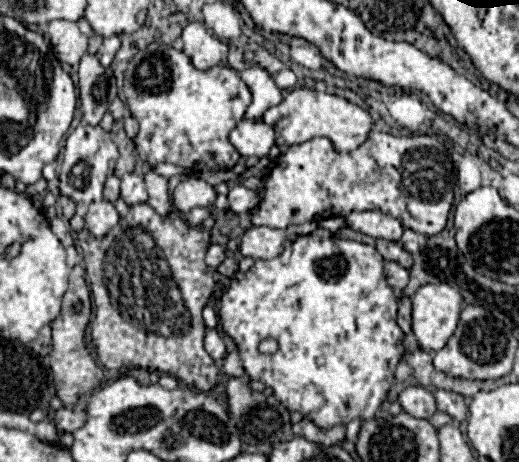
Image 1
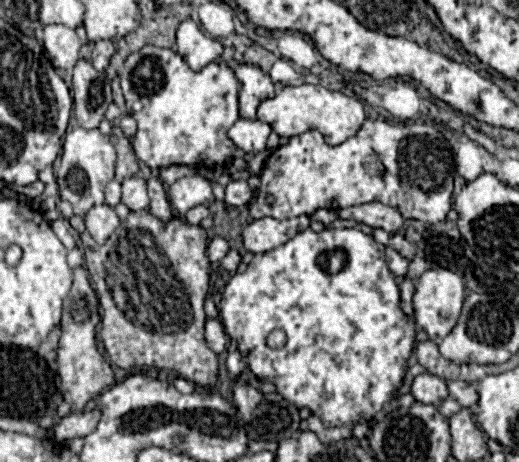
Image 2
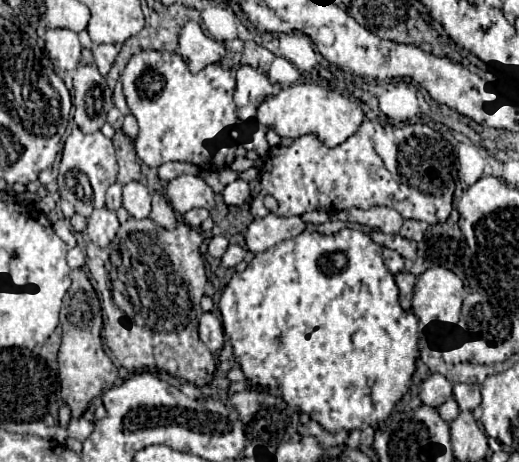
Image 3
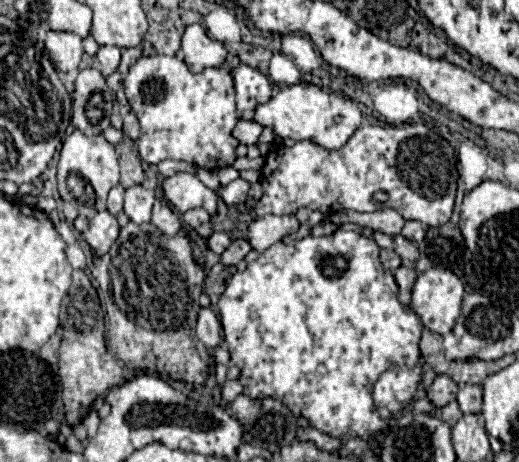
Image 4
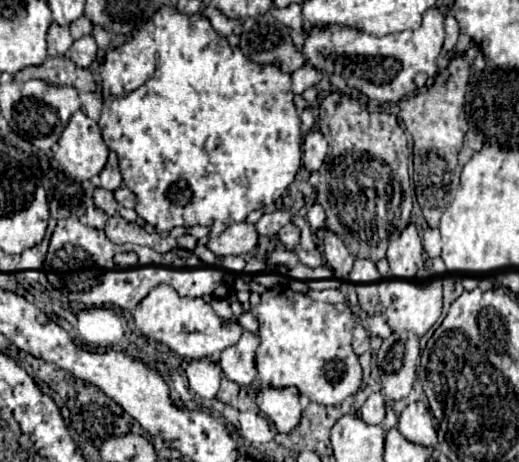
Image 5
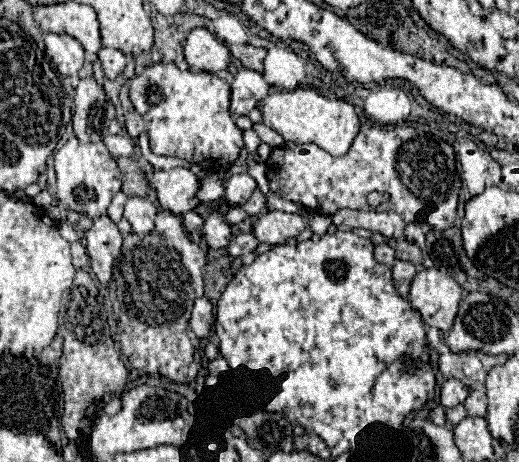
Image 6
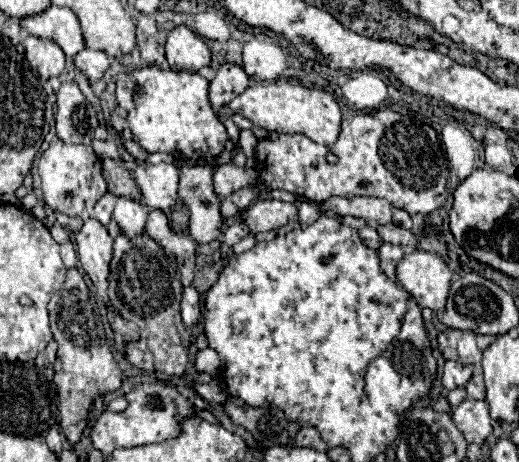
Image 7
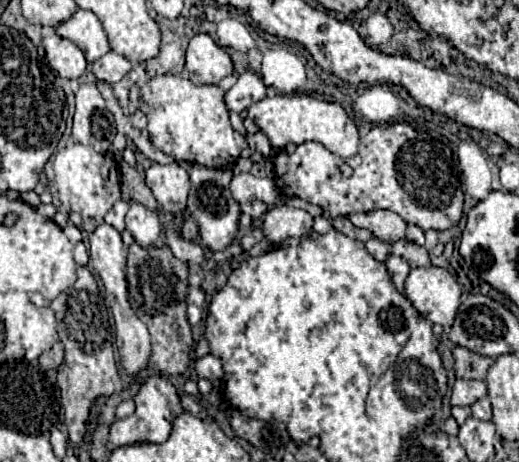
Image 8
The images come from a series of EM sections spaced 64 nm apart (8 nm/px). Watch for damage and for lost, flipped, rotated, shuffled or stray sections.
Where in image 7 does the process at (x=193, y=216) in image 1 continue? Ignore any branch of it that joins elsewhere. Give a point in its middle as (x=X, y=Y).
(x=180, y=219)

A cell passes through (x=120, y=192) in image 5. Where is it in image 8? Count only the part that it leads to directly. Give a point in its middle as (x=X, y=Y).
(x=377, y=248)

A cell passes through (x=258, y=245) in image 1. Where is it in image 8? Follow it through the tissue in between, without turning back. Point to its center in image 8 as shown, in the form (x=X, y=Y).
(x=281, y=223)

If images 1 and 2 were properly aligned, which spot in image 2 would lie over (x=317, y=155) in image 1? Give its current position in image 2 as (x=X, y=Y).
(x=314, y=147)

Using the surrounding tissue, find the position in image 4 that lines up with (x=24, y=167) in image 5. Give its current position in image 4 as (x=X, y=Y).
(x=491, y=273)

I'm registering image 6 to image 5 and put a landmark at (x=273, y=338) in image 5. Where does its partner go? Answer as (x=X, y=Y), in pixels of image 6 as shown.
(x=219, y=116)

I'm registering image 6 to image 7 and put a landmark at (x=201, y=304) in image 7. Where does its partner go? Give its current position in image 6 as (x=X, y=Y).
(x=209, y=310)

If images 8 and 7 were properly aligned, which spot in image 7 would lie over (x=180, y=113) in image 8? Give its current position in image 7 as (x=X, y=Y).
(x=162, y=109)

